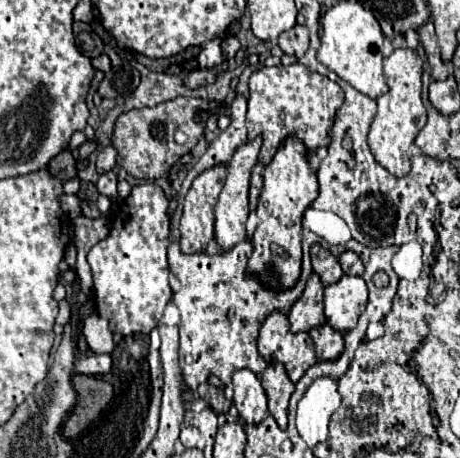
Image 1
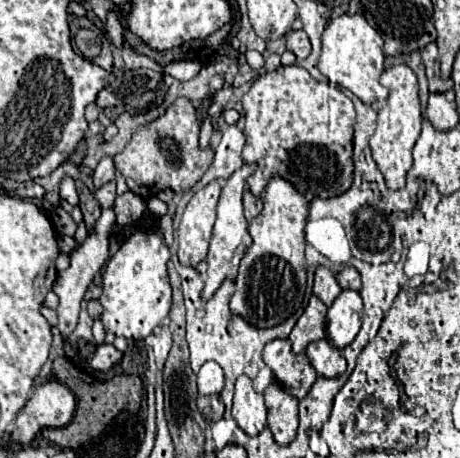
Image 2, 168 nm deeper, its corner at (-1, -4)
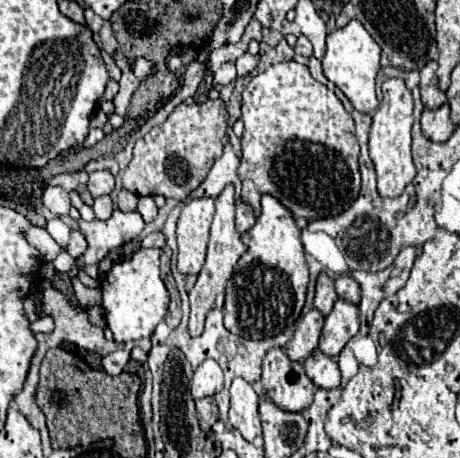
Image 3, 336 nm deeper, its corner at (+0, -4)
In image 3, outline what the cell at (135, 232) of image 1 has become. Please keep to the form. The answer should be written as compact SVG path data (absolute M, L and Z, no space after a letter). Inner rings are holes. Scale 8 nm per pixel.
M139 249L133 257L115 263L101 283L101 307L107 327L113 331L115 343L129 343L141 337L149 337L157 323L165 317L169 307L169 293L159 277L159 255L161 249Z

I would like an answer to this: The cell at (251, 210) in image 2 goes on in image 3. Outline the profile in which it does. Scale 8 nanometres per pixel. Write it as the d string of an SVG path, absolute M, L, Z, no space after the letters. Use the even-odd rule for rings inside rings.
M237 197L237 213L235 213L235 227L239 233L245 233L247 229L251 229L255 225L255 215L253 209L249 205L245 205L239 197Z

